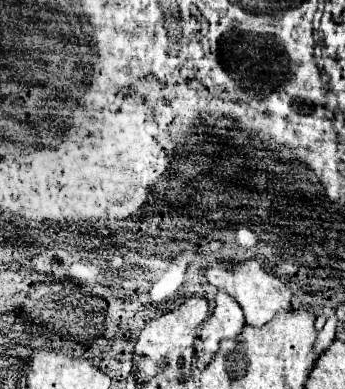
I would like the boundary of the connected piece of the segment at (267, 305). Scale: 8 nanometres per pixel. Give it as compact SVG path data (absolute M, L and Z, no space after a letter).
M248 259L248 261L240 261L236 265L222 265L222 263L214 263L208 265L206 269L206 279L214 285L214 287L224 287L228 291L228 295L232 295L246 317L248 325L262 325L268 323L280 309L290 309L290 289L272 273L264 271L262 263L256 259Z

